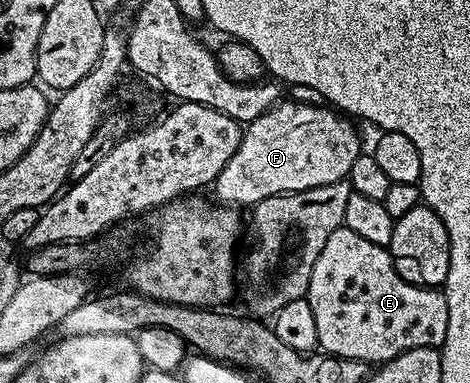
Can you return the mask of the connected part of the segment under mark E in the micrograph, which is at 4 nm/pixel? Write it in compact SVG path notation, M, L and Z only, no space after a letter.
M344 226L338 227L329 241L325 241L325 249L321 249L317 265L313 265L313 277L309 277L305 298L309 309L313 309L319 347L326 354L349 357L368 365L385 364L418 347L442 348L449 329L449 305L442 290L418 287L405 281L397 273L388 248L373 245L373 241L357 237L353 229Z

